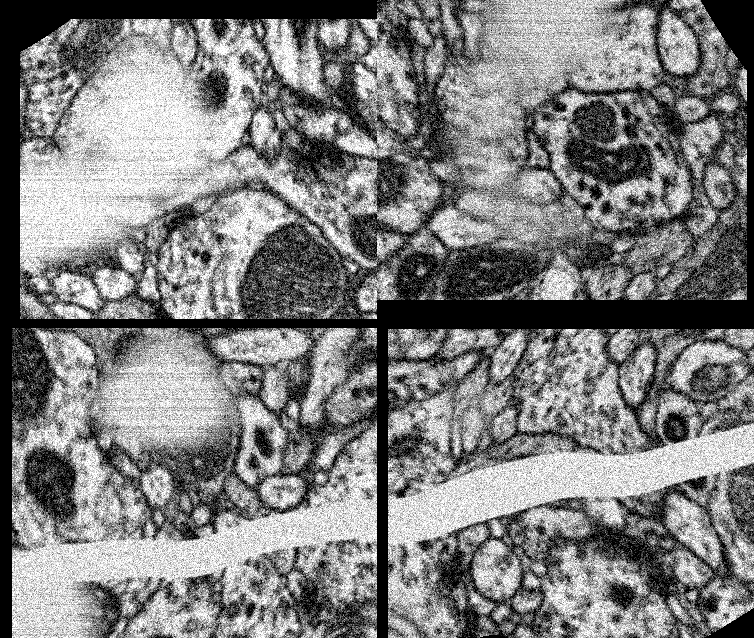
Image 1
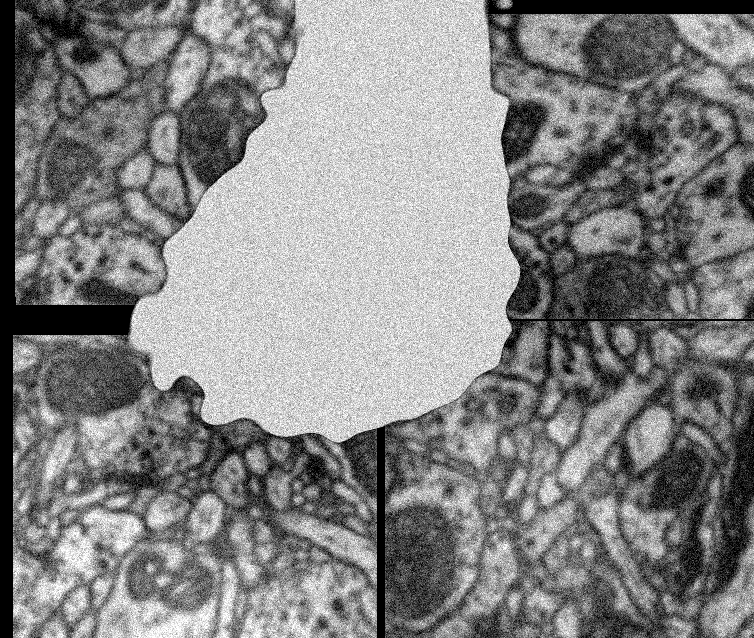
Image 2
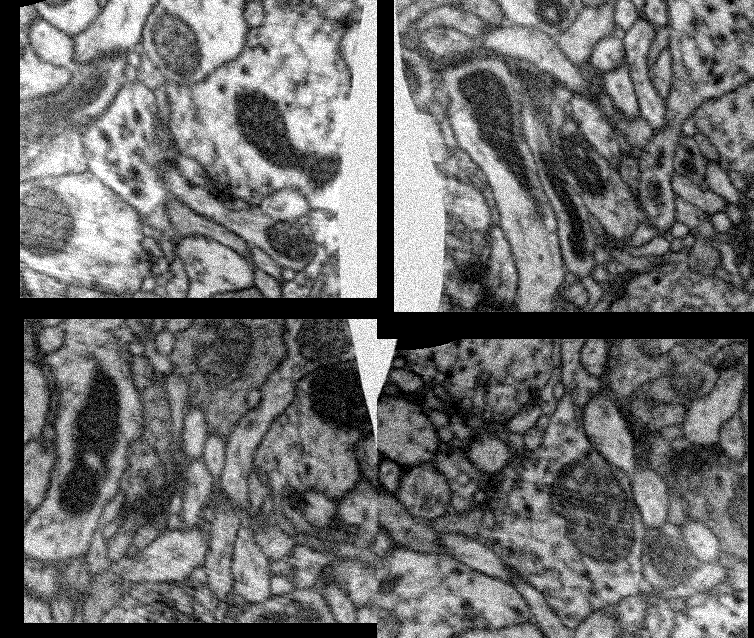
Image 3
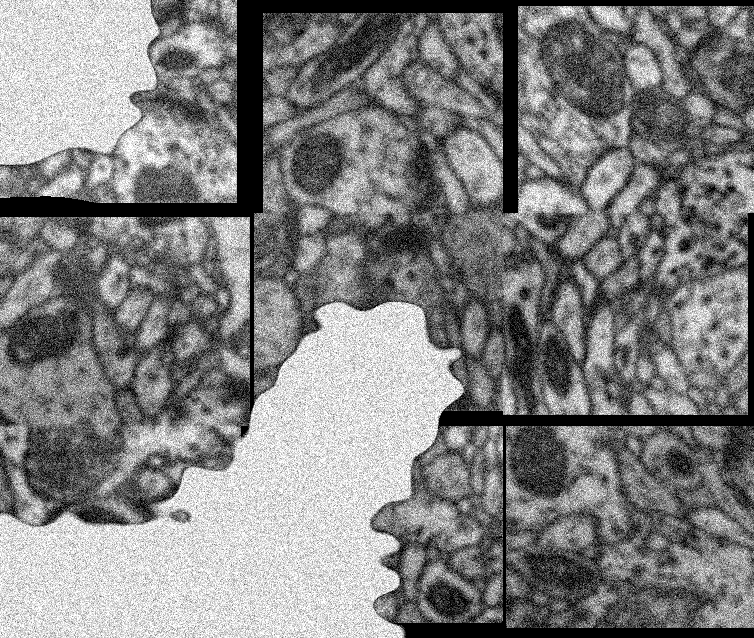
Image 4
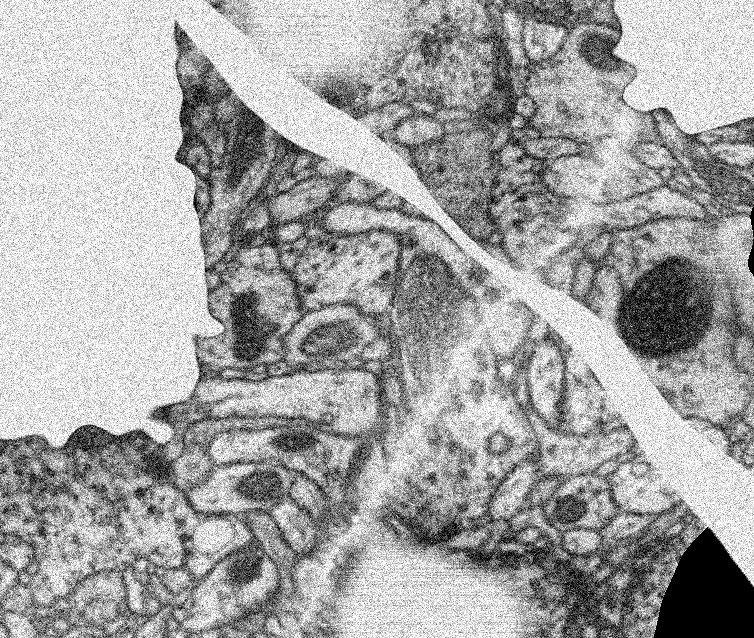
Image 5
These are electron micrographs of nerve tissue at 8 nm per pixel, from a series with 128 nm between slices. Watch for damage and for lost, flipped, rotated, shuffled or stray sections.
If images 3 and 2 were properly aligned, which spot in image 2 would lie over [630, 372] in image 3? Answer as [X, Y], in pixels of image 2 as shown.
[164, 7]

